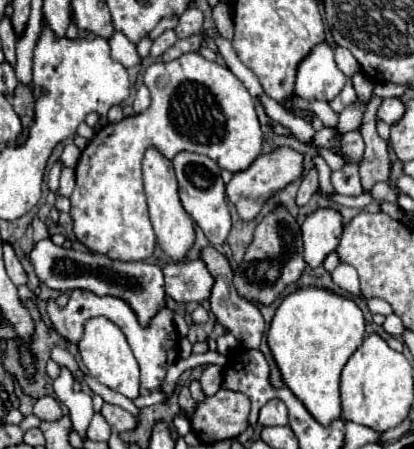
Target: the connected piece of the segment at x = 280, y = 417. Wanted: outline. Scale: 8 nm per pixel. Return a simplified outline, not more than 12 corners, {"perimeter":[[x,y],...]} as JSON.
{"perimeter":[[270,400],[260,410],[262,426],[286,426],[288,410],[282,400]]}

